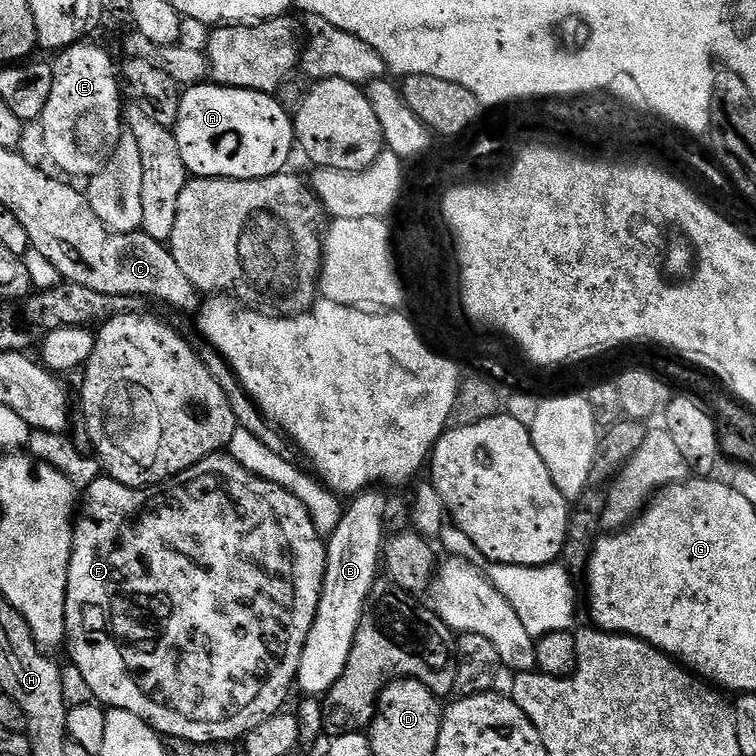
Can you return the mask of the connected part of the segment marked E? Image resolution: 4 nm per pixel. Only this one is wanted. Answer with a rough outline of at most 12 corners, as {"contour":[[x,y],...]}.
{"contour":[[79,42],[54,60],[44,152],[91,178],[126,132],[118,64]]}

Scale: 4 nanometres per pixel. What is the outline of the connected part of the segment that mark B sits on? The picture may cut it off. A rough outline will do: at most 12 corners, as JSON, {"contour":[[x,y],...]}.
{"contour":[[369,490],[327,537],[296,675],[323,697],[346,670],[378,579],[388,500]]}

